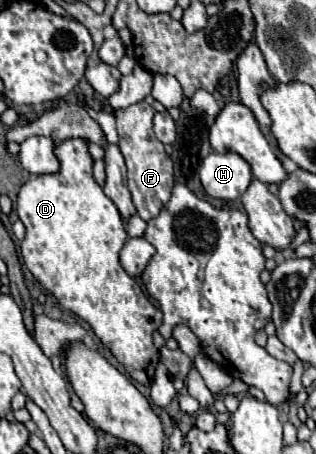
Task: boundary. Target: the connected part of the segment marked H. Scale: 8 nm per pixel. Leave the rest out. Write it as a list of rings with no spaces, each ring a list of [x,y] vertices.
[[[213,151],[203,159],[199,177],[201,177],[203,189],[211,197],[233,201],[247,191],[253,179],[253,173],[247,161],[243,161],[243,157],[239,157],[237,153]]]

